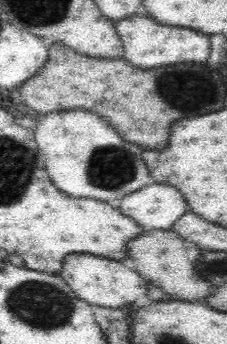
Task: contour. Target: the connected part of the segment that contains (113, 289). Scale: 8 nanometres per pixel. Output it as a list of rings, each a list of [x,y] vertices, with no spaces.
[[[87,253],[65,255],[58,275],[67,283],[75,296],[89,306],[98,305],[109,309],[125,308],[149,293],[149,281],[138,275],[135,270],[116,259],[107,259],[99,255]]]

